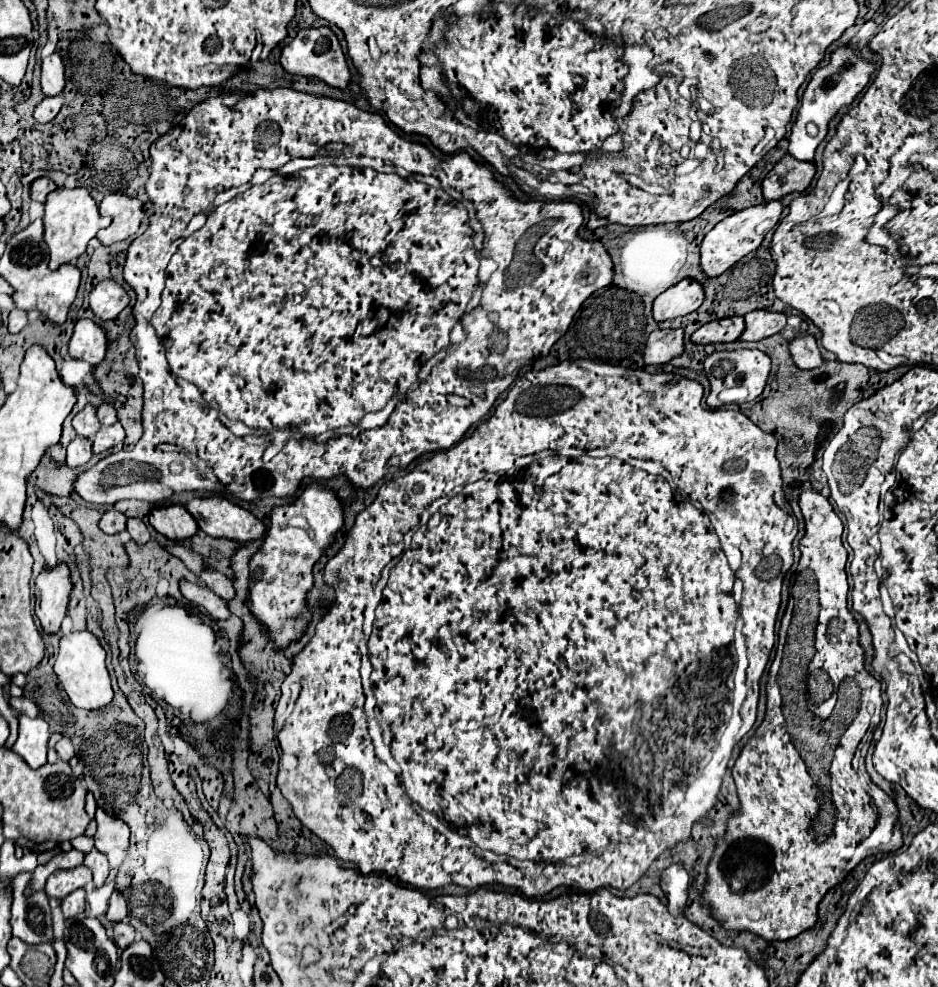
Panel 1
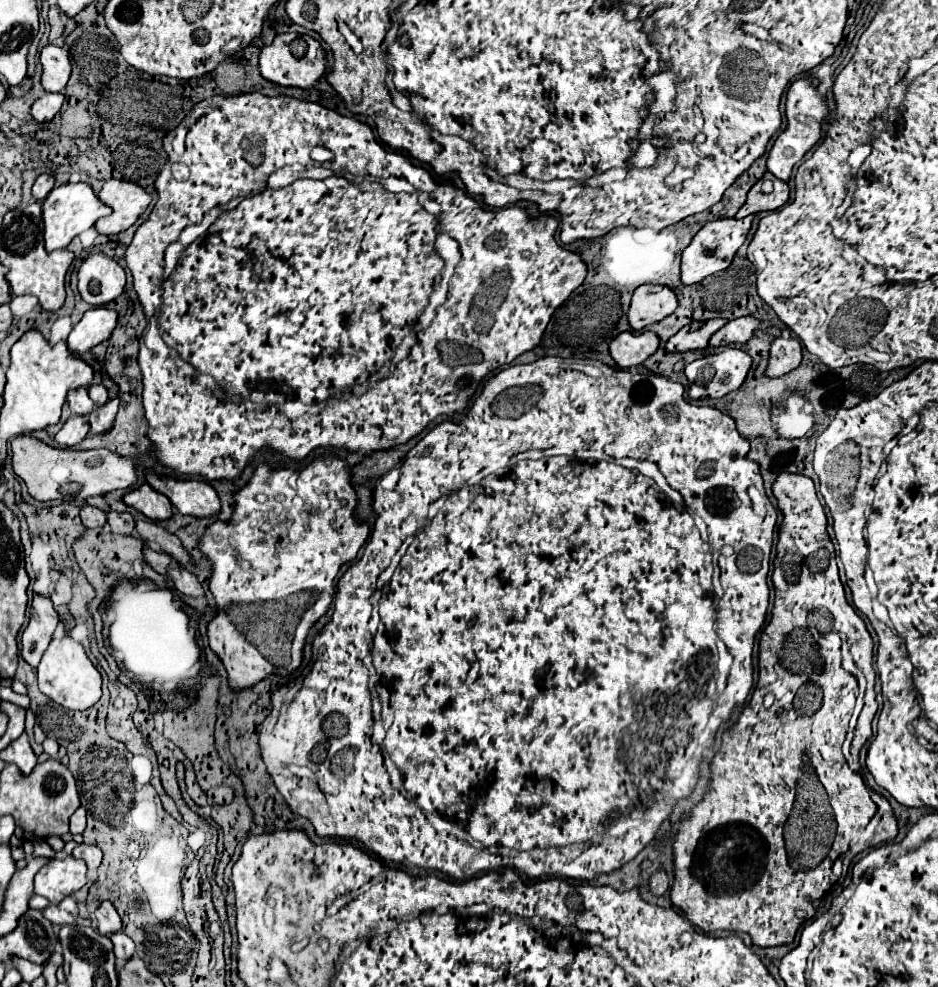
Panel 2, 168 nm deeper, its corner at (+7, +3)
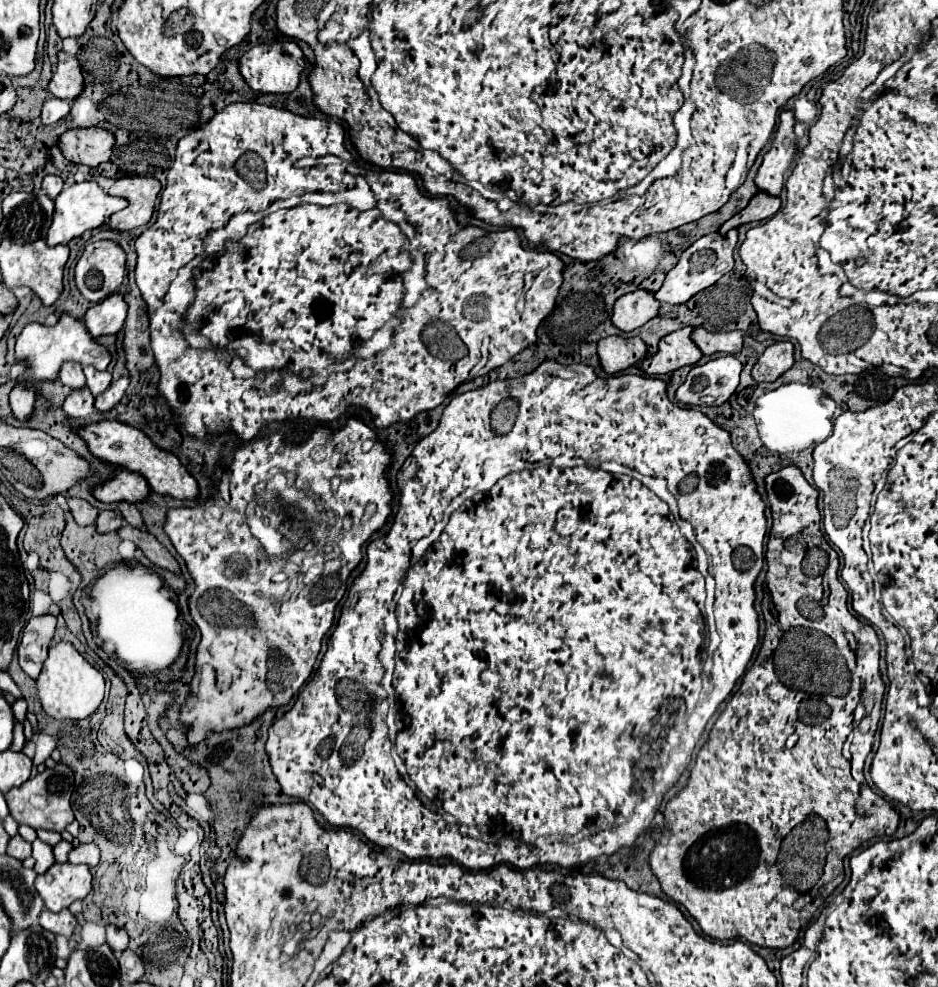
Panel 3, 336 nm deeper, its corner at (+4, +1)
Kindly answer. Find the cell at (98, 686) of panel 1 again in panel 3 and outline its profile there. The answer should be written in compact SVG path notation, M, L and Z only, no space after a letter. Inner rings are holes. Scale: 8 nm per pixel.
M59 642L49 648L49 658L43 664L43 670L37 678L37 690L43 704L43 710L57 720L69 718L79 720L91 716L99 704L103 702L105 678L99 670L95 670L71 642Z

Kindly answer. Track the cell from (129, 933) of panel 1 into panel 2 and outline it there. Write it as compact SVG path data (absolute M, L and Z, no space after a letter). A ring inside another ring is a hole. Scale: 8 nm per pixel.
M116 932L114 936L110 936L110 940L114 944L114 954L116 954L118 966L126 964L126 960L130 960L130 956L134 956L134 942L122 932Z

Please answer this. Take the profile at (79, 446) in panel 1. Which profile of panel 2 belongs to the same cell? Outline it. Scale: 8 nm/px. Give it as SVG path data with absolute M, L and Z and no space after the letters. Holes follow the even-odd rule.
M70 416L64 424L62 424L62 428L56 432L56 442L58 444L64 444L64 446L74 446L74 444L78 444L78 442L82 442L84 440L84 436L88 434L88 430L90 430L90 426L88 426L88 420L84 418L84 416Z

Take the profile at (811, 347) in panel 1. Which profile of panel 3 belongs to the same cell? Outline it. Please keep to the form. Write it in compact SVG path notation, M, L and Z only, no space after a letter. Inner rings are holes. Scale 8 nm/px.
M787 340L771 344L757 360L751 376L755 382L775 382L781 374L785 374L795 364L793 344Z

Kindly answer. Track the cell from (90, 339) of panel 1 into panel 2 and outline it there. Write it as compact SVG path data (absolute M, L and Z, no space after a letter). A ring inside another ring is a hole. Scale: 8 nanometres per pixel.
M104 306L88 310L82 316L82 320L72 328L68 336L68 348L76 354L82 354L94 348L96 344L110 338L112 330L116 328L116 322L118 322L116 310L110 310Z

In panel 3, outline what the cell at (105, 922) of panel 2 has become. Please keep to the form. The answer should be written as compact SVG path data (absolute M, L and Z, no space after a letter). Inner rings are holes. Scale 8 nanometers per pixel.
M107 924L107 944L115 950L115 952L123 952L127 948L127 932L123 928L117 928L113 924Z

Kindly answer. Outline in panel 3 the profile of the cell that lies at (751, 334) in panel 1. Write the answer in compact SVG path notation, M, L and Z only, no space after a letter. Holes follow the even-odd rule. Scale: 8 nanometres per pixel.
M697 328L693 332L693 340L701 348L705 356L725 352L725 354L737 354L743 348L743 332L709 332L705 328Z

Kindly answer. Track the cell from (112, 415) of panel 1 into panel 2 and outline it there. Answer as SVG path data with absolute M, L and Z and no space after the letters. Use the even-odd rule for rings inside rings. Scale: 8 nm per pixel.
M90 384L88 386L88 396L94 400L96 406L106 404L106 400L108 400L108 392L106 392L104 384Z

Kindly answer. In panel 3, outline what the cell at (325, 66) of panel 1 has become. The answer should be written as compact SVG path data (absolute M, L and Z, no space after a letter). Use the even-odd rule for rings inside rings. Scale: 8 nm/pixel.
M285 40L285 42L275 42L275 44L259 44L247 50L241 56L239 64L241 64L243 78L253 90L263 92L263 94L283 94L283 92L293 92L299 86L301 74L305 72L309 60L305 58L297 42Z

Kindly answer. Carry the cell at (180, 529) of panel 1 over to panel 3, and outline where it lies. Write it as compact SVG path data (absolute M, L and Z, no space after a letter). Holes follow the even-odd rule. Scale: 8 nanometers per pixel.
M119 468L113 480L95 488L95 498L105 504L119 504L119 502L137 504L147 500L149 494L151 494L151 488L147 480L125 468Z

